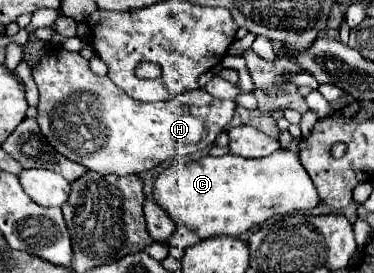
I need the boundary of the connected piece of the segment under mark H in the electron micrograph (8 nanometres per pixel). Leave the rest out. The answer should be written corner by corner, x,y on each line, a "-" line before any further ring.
56,48
50,54
42,56
32,70
32,78
40,90
38,124
46,140
68,160
78,162
84,168
100,174
116,174
116,176
142,174
170,158
188,156
192,152
204,150
212,146
212,142
220,132
226,130
236,112
234,100
214,98
204,88
184,92
168,102
150,102
150,104
136,102
122,88
118,88
108,76
94,74
86,58
82,58
78,52
68,52
64,48

